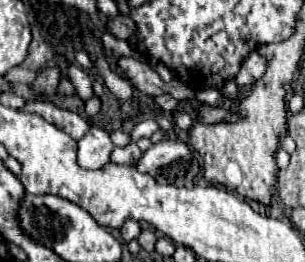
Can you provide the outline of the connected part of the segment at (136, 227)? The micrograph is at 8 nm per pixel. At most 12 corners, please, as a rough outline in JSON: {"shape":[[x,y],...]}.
{"shape":[[127,220],[121,228],[123,240],[133,240],[141,224]]}

